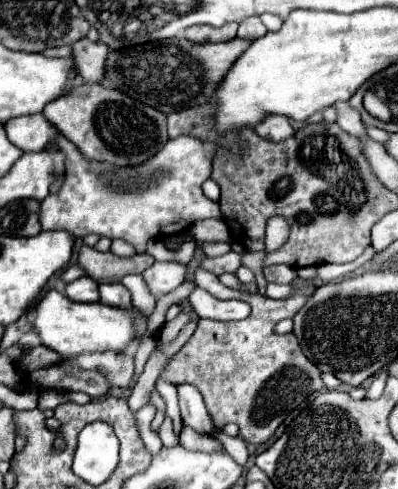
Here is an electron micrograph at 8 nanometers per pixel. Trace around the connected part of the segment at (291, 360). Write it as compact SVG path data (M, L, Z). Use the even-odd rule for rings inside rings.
M196 269L194 281L196 281L198 287L210 291L214 297L218 297L220 300L237 299L248 303L252 307L252 313L248 315L248 319L242 319L242 321L200 319L194 335L171 358L160 377L174 385L182 383L196 385L198 391L202 393L202 397L204 397L206 409L216 409L216 427L224 427L226 423L236 423L240 427L240 437L244 441L264 443L274 435L278 425L286 419L286 415L292 409L296 409L302 401L306 401L308 395L312 395L314 391L320 391L324 387L318 367L306 359L306 355L302 353L302 349L298 345L298 339L292 333L290 335L276 335L274 333L274 325L280 319L292 317L302 307L302 303L306 303L308 295L314 291L314 285L296 279L298 289L294 291L292 297L288 297L288 299L268 299L268 297L262 297L258 293L250 295L250 293L234 291L234 289L222 285L218 277L214 277L212 273L208 273L204 269L200 269L200 271Z

